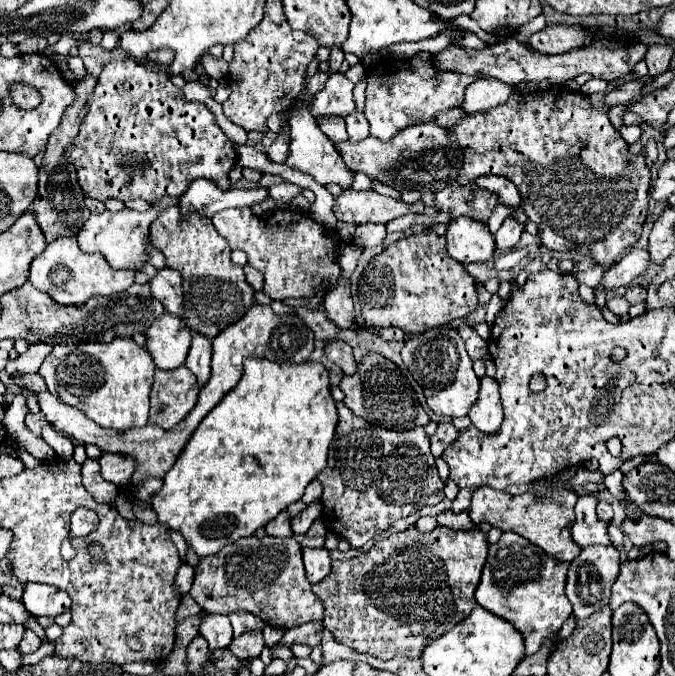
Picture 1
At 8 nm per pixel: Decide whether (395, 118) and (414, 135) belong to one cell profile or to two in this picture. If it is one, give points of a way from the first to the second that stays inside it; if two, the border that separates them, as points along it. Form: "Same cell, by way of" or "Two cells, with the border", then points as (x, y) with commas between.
Two cells, with the border (370, 135), (389, 143), (401, 130), (409, 126), (435, 123)

